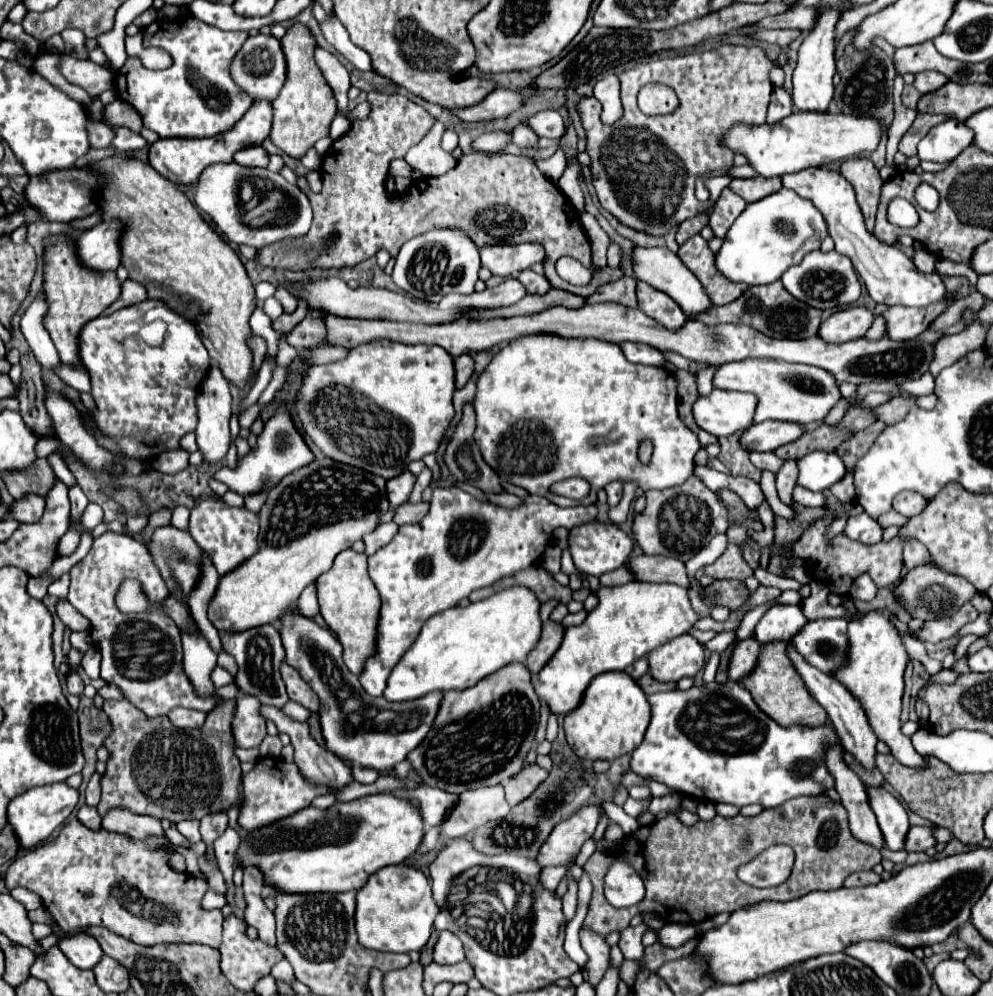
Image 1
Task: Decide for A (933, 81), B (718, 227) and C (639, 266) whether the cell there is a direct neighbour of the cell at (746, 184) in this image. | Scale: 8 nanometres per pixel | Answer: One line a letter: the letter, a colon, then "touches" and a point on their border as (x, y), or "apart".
A: apart
B: touches (737, 193)
C: apart

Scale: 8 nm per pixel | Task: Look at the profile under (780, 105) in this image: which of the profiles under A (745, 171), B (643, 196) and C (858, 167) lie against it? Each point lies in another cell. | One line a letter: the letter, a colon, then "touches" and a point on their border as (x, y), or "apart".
A: apart
B: touches (768, 104)
C: apart

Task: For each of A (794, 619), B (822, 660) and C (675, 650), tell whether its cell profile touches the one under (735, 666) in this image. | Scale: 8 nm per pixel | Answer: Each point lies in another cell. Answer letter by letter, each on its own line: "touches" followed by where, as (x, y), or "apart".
A: touches (756, 640)
B: apart
C: apart

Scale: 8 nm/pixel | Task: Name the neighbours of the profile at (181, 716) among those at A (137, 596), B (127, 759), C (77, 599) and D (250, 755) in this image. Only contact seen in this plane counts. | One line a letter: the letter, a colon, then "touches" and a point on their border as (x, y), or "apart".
A: apart
B: touches (187, 728)
C: touches (186, 707)
D: apart

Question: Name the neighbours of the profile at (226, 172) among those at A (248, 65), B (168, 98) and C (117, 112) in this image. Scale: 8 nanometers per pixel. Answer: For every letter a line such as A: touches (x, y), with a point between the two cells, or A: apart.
A: apart
B: apart
C: apart

